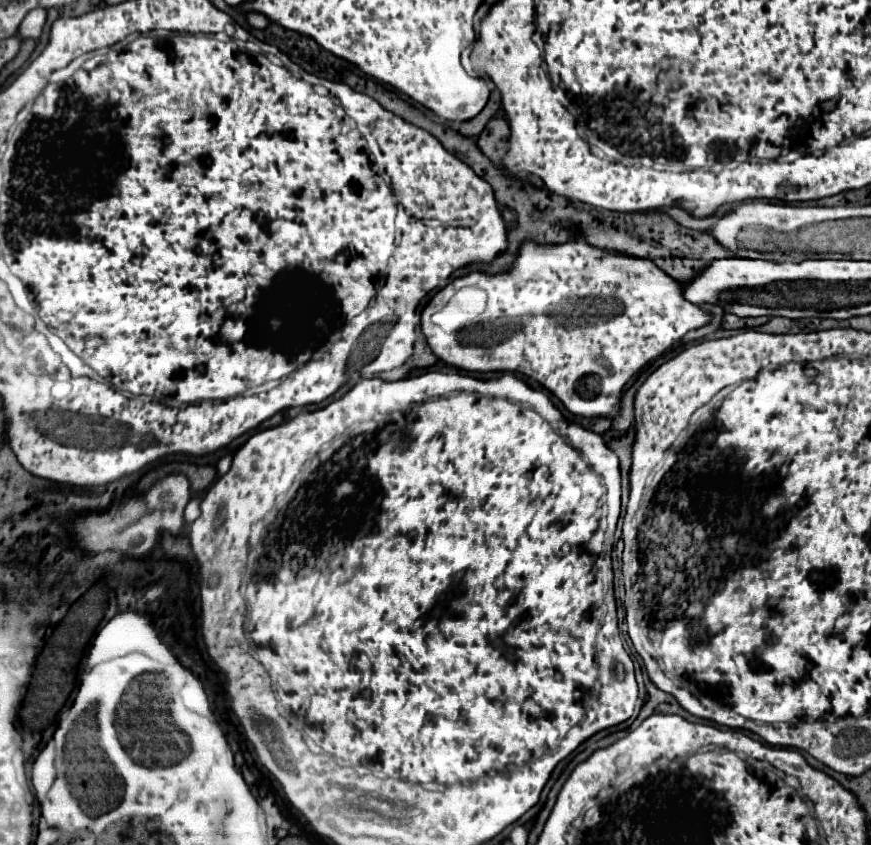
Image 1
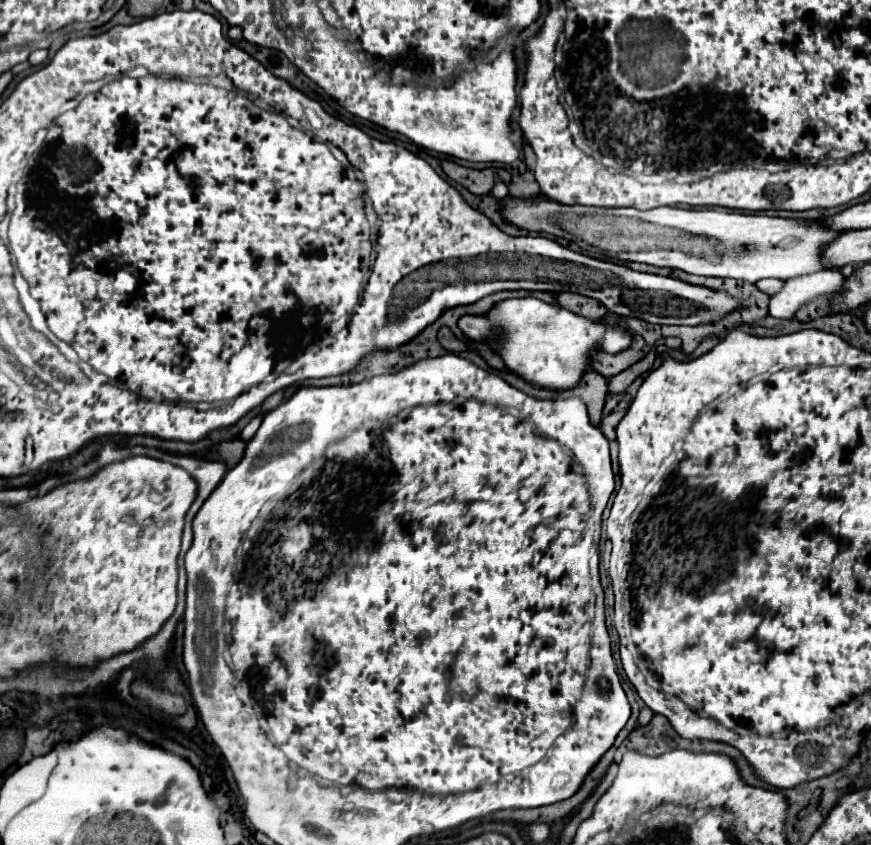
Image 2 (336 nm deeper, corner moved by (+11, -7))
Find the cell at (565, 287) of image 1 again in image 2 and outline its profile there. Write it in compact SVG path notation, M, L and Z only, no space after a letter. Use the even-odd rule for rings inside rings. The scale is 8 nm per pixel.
M534 296L502 300L486 314L464 314L458 320L458 328L470 340L490 344L510 372L546 390L572 390L580 386L594 350L618 354L632 346L634 336L634 330L618 324L618 316L608 314L600 320L592 320Z

